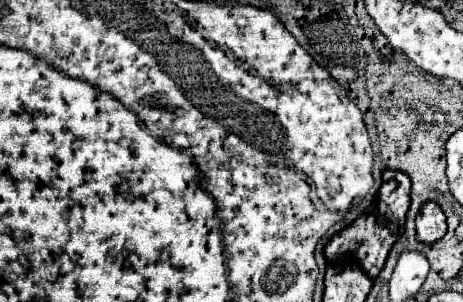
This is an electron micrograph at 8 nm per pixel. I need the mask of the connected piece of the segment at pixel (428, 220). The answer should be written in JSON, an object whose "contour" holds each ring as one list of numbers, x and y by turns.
{"contour":[[433,202,423,204,417,214,417,240,423,244,435,244,445,234,447,234,447,222,443,210]]}

